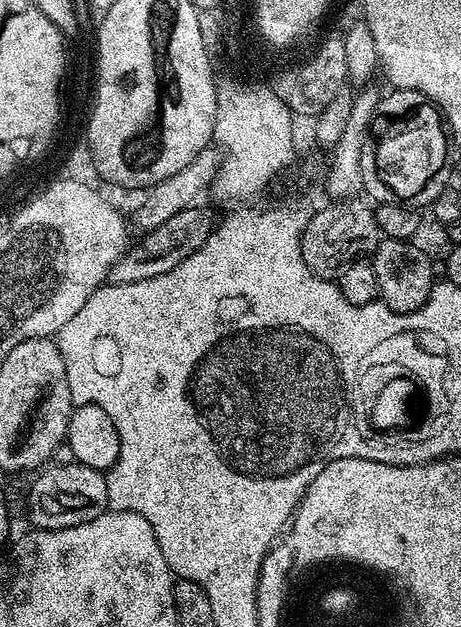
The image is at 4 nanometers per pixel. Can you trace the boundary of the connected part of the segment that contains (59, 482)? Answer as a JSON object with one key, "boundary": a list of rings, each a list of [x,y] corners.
{"boundary":[[[76,461],[65,465],[44,468],[30,491],[27,513],[31,525],[37,529],[63,530],[88,522],[108,508],[108,489],[106,476],[98,469],[85,467]]]}

